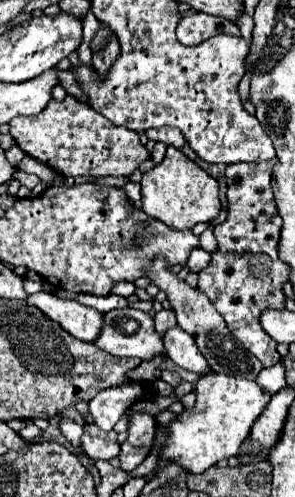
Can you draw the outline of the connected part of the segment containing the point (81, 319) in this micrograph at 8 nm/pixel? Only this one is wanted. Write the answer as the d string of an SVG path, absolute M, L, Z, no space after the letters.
M38 292L28 296L26 302L40 308L48 318L82 342L96 342L102 332L104 314L76 300L62 300L52 292Z

